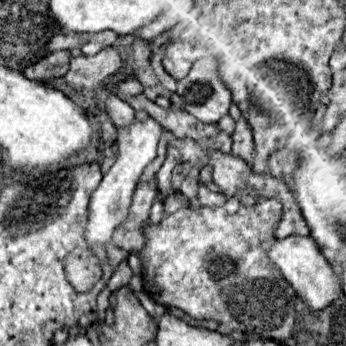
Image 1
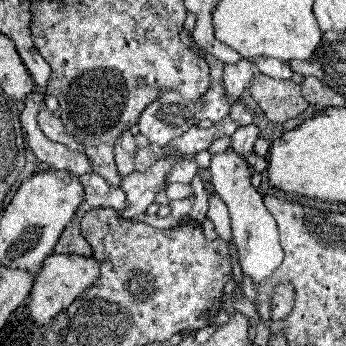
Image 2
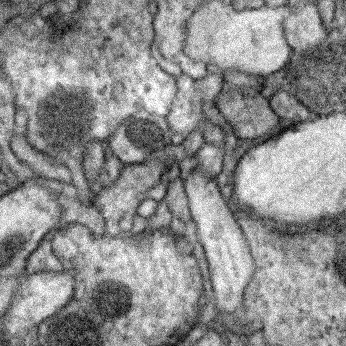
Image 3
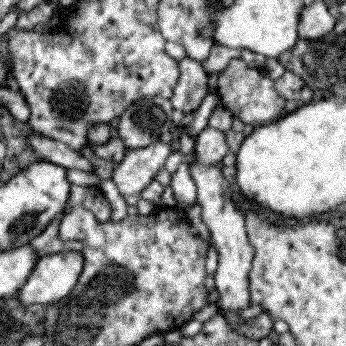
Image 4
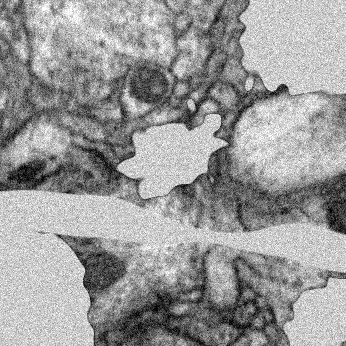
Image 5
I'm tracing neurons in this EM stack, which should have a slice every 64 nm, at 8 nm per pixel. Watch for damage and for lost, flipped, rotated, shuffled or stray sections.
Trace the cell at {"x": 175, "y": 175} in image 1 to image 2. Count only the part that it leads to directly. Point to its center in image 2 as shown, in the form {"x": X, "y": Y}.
{"x": 174, "y": 192}

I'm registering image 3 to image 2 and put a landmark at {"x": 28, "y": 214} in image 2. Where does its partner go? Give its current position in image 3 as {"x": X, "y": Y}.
{"x": 0, "y": 234}

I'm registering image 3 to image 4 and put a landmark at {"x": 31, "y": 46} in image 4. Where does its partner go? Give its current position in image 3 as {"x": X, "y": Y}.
{"x": 27, "y": 62}

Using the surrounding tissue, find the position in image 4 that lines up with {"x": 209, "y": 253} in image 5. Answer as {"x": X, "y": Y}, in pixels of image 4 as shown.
{"x": 220, "y": 269}

